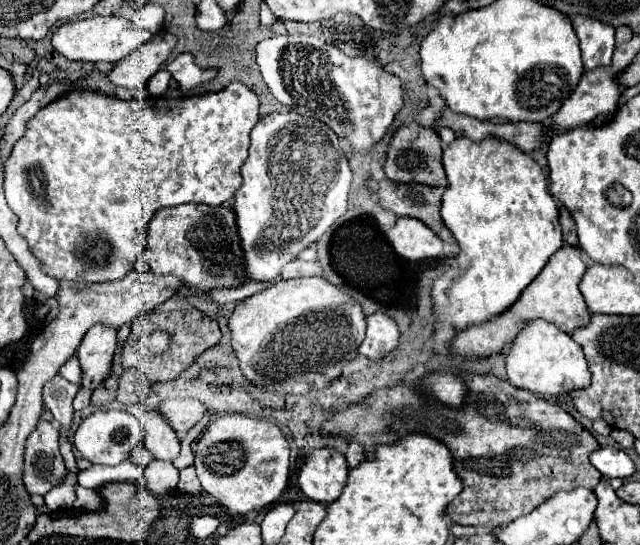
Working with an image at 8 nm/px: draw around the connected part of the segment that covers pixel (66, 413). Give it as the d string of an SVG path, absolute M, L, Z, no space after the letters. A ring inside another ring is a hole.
M56 374L52 380L48 380L42 388L44 406L54 414L56 422L60 424L60 428L64 432L68 432L72 426L72 416L74 416L72 398L76 396L76 392L78 392L78 388L74 384L70 384L68 380L64 380L60 374Z

